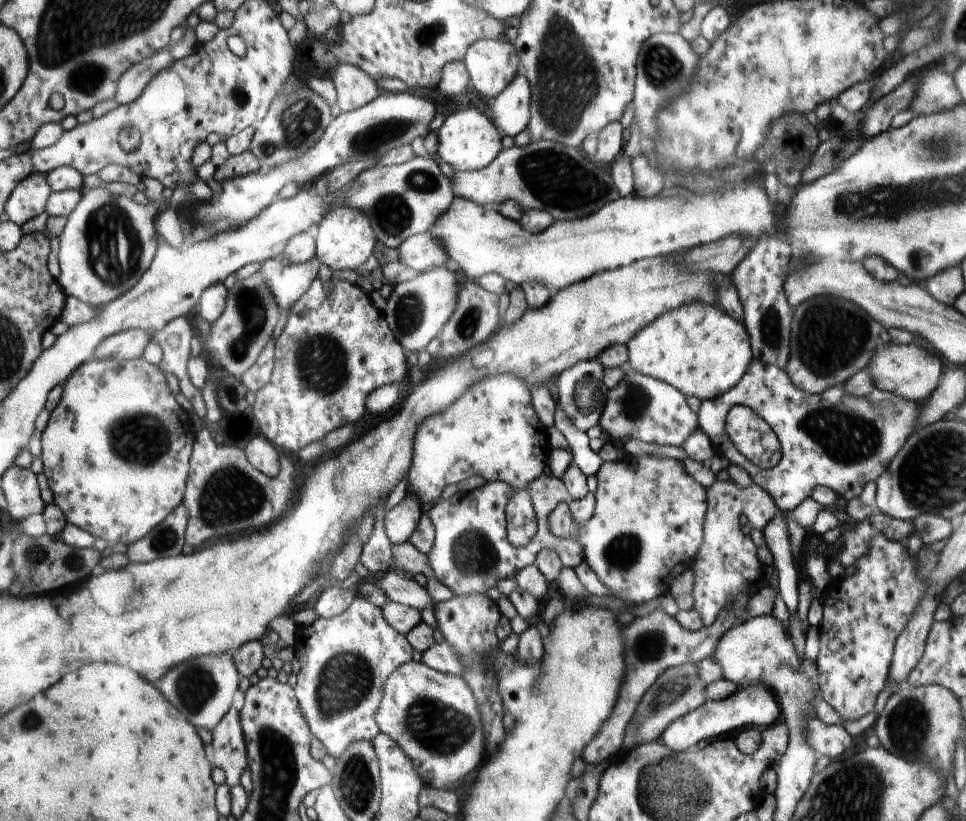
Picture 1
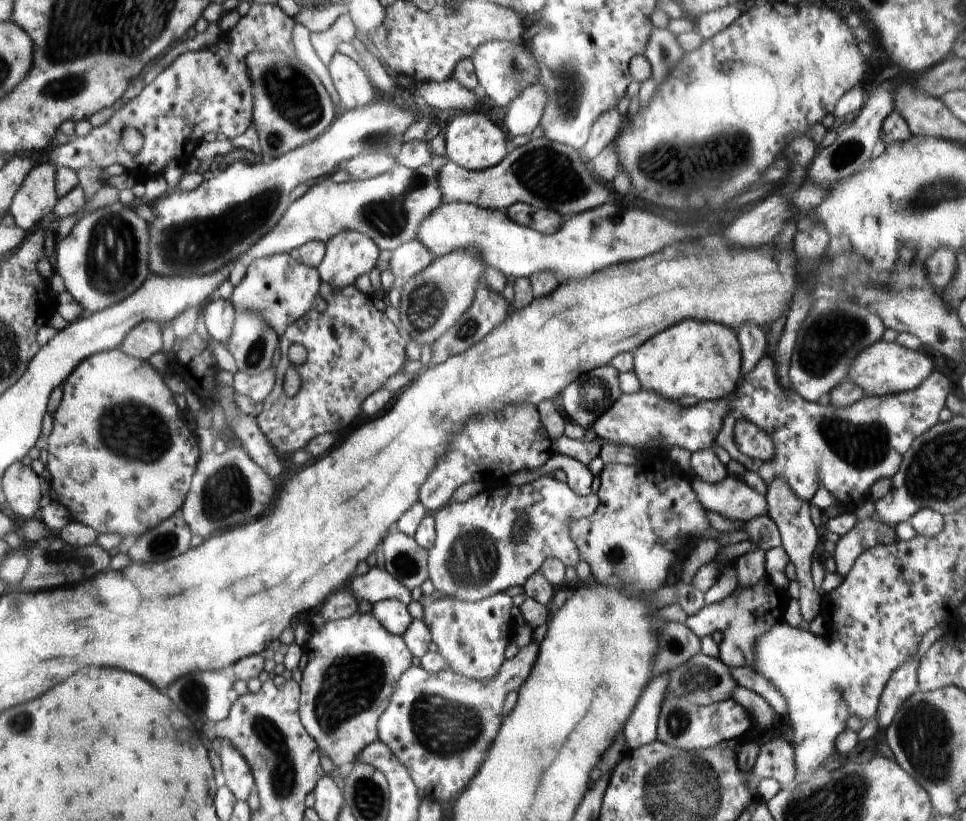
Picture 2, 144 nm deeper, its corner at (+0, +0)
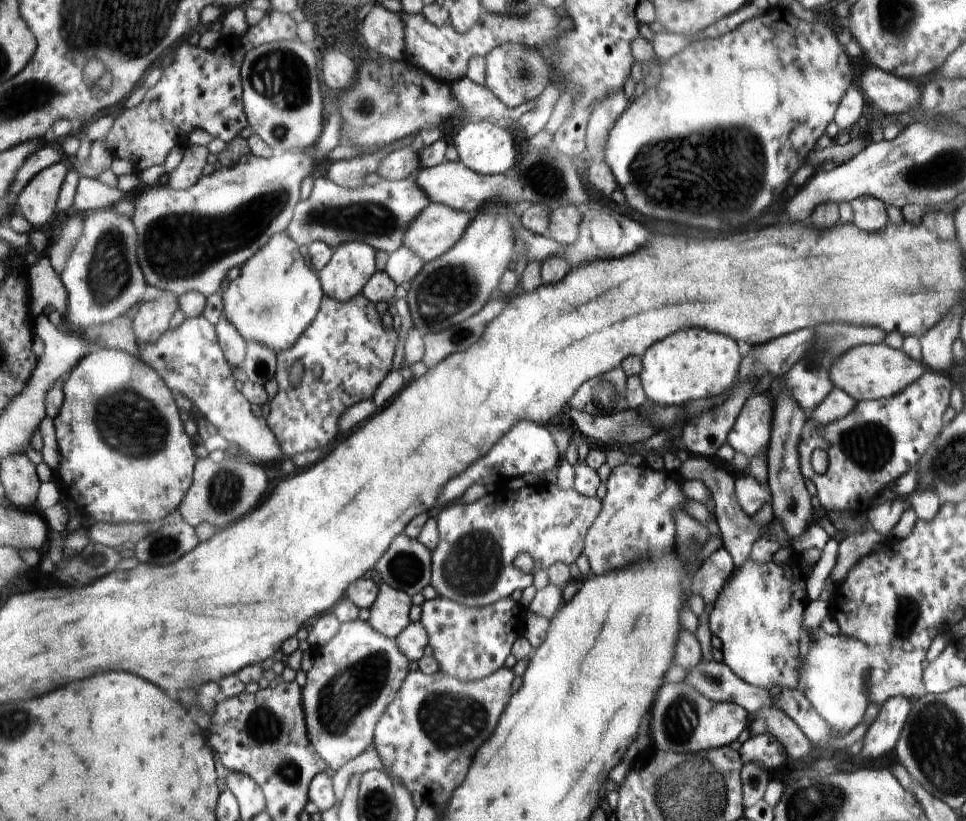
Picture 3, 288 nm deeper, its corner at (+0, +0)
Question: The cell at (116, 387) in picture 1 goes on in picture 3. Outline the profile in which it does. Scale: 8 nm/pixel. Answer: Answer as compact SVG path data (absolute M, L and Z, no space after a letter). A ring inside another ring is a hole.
M97 348L93 350L89 356L85 356L71 372L71 378L65 382L65 404L59 412L59 416L55 418L55 428L57 428L57 438L59 438L59 448L61 448L61 468L57 470L57 476L61 480L61 488L67 488L67 492L71 494L71 498L85 508L87 514L91 514L97 522L103 524L153 524L163 520L165 516L169 516L173 510L181 508L181 504L185 502L185 496L189 494L189 490L193 488L191 482L195 482L195 450L193 450L193 442L189 438L189 434L185 432L185 424L181 422L179 416L179 406L175 402L175 392L169 388L169 384L159 376L159 372L149 366L145 360L141 360L139 356L131 356L129 352L123 350L109 350L109 348Z

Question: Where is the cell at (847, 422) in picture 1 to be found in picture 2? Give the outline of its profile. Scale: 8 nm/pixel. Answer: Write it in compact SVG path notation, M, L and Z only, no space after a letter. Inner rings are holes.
M765 356L757 368L753 368L745 380L739 382L741 388L733 392L729 416L723 422L721 432L713 444L727 450L731 460L745 466L747 472L755 472L767 488L771 480L785 480L797 498L809 502L819 486L823 486L843 508L845 514L861 502L869 502L869 486L879 478L893 478L899 472L903 454L911 448L913 440L929 432L939 422L939 412L943 408L949 382L939 372L931 372L923 384L905 394L893 396L865 396L849 408L837 408L823 402L807 402L799 394L789 392L781 386L775 364ZM751 422L771 436L775 446L775 456L767 462L745 456L737 448L735 424Z

